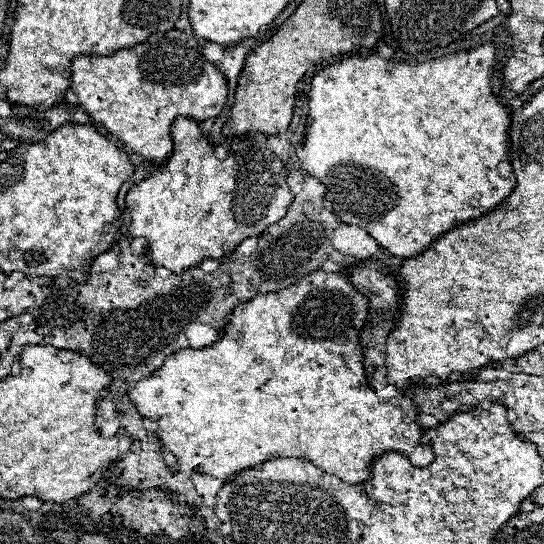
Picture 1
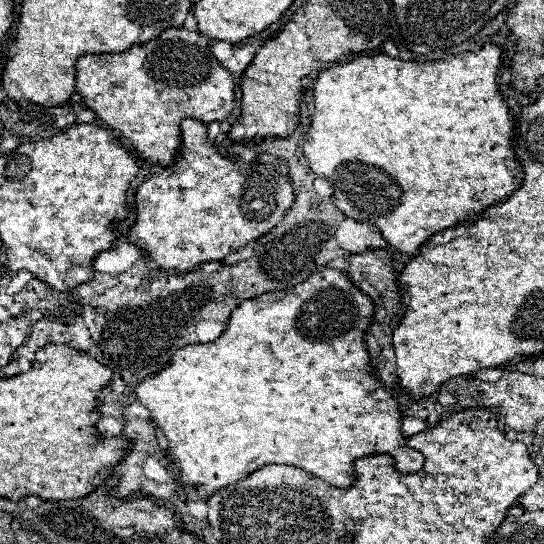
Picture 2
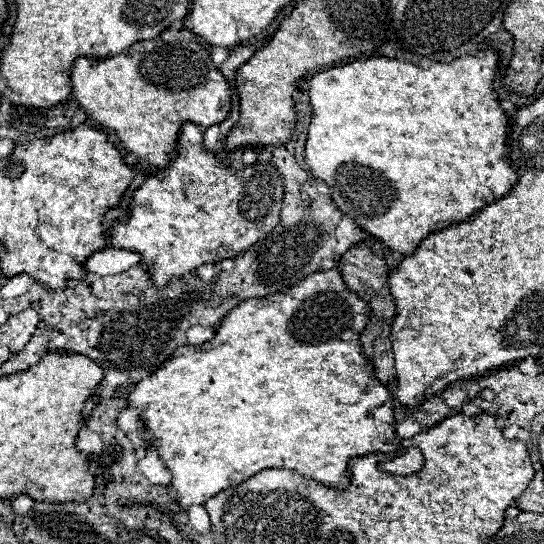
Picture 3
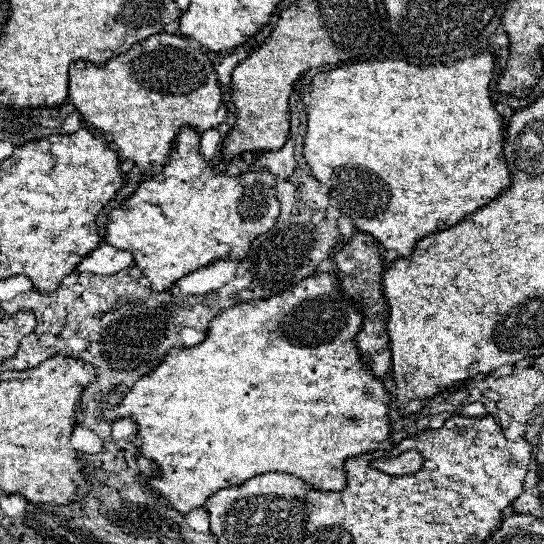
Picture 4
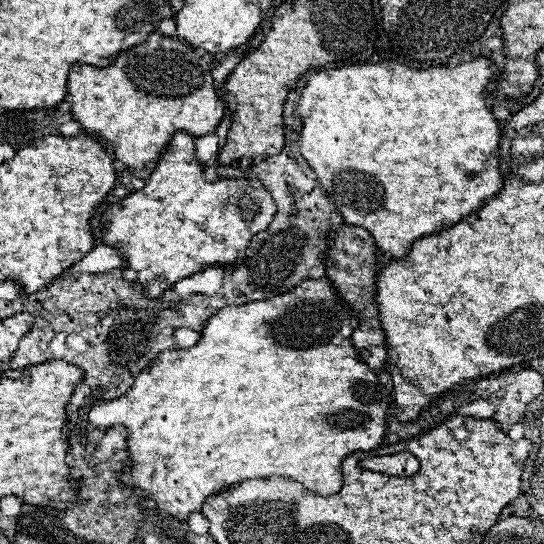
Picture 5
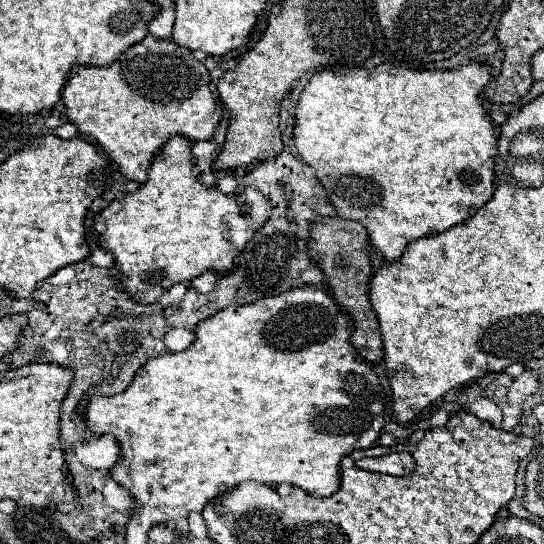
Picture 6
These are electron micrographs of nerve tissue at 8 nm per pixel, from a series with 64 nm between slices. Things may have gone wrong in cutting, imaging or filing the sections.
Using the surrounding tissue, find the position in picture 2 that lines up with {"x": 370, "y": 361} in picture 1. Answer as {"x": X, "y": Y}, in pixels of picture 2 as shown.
{"x": 380, "y": 358}

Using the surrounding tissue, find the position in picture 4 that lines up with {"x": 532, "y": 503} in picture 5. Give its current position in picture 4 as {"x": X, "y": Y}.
{"x": 532, "y": 503}

